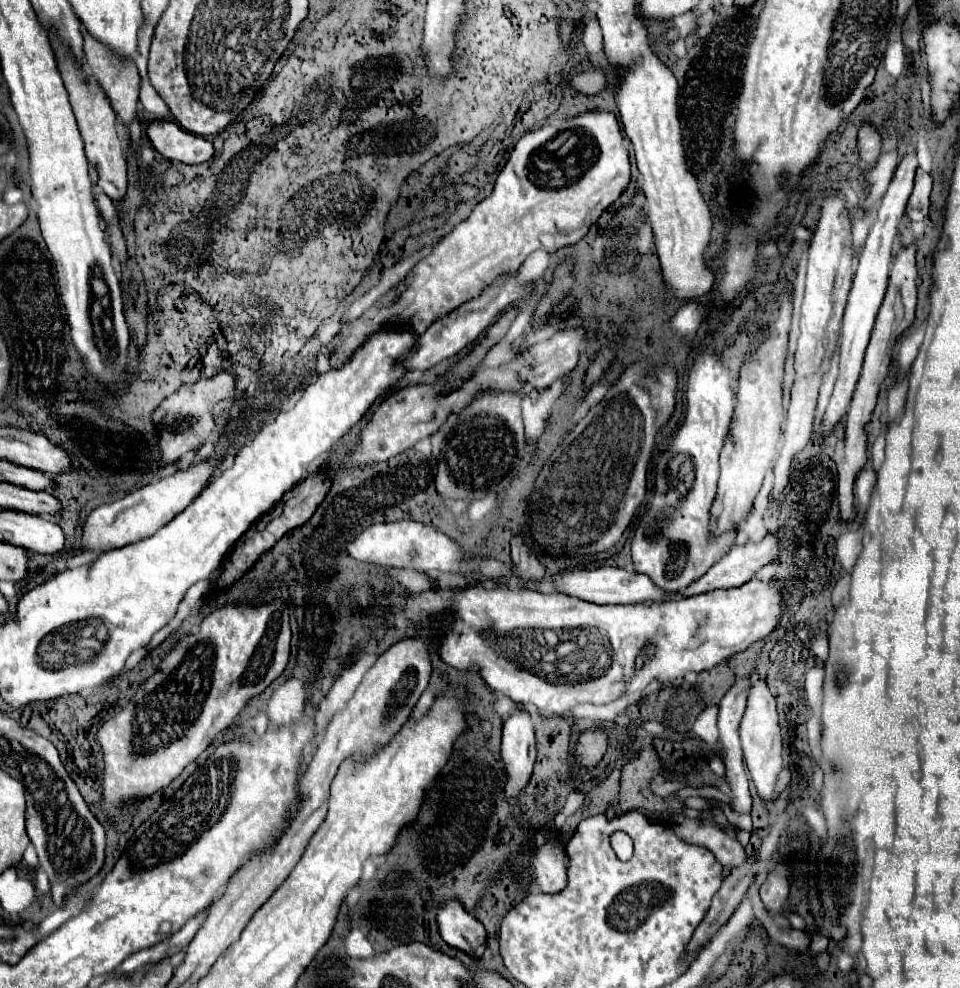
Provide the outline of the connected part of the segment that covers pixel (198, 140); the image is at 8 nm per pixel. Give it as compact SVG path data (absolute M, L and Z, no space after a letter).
M153 122L147 128L149 140L155 146L155 150L173 162L183 164L203 164L209 158L213 158L213 144L205 140L203 136L189 134L175 122Z

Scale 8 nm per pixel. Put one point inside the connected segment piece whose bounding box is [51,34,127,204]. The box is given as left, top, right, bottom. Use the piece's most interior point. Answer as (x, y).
(96, 120)

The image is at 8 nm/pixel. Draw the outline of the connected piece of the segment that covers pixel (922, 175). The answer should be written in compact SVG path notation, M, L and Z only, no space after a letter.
M917 168L917 176L915 176L915 188L913 188L913 194L909 198L909 204L907 204L907 216L913 220L913 222L919 222L927 216L929 212L929 194L931 194L931 176L927 172L923 172L921 168Z

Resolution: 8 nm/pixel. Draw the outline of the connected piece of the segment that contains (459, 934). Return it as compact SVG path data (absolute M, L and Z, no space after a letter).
M447 898L437 908L437 924L441 938L469 956L481 958L485 952L487 932L479 920L475 920L459 900Z

